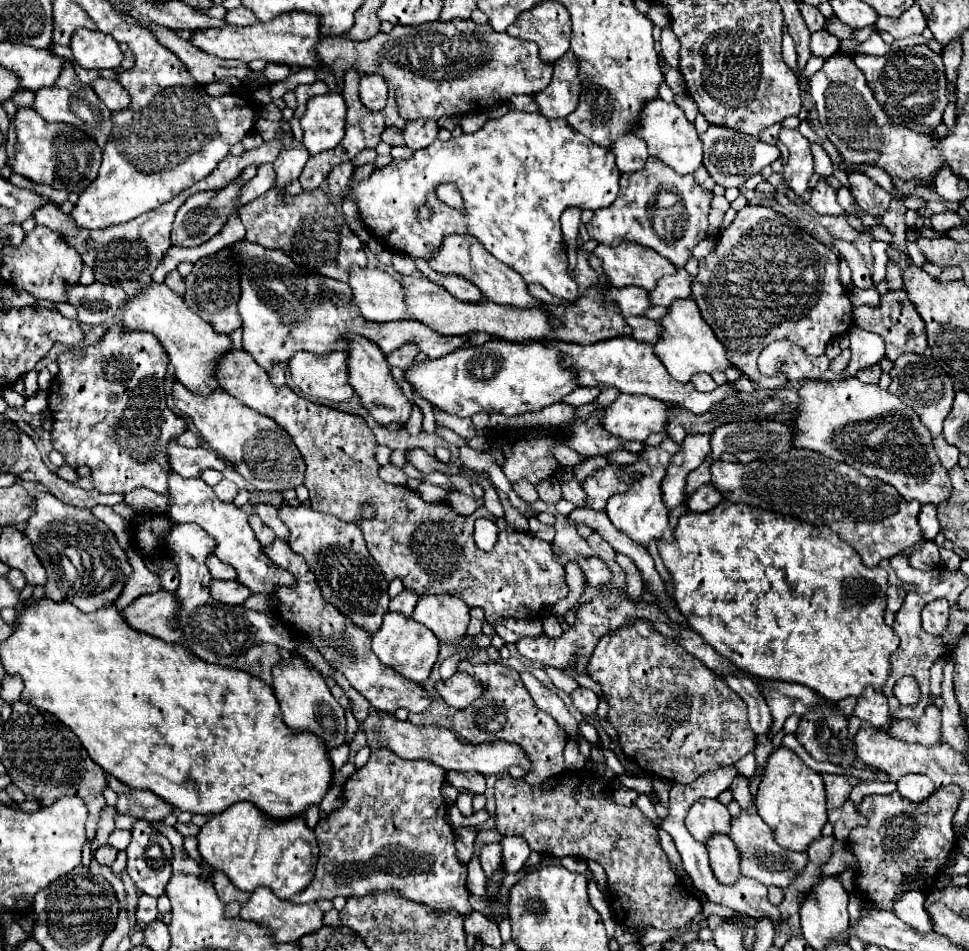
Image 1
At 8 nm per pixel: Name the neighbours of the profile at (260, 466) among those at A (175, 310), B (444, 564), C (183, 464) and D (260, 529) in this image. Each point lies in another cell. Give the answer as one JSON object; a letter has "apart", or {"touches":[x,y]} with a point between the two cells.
{"A":{"touches":[193,390]},"B":{"touches":[275,423]},"C":{"touches":[216,454]},"D":"apart"}

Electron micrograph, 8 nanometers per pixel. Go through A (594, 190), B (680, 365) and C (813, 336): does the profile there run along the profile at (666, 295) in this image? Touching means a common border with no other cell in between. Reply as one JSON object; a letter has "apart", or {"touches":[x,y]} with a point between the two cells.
{"A":"apart","B":{"touches":[678,299]},"C":{"touches":[690,286]}}

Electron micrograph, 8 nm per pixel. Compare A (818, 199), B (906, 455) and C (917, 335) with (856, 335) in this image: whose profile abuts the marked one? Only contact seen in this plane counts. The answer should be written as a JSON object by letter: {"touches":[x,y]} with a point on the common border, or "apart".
{"A":"apart","B":{"touches":[844,379]},"C":{"touches":[876,334]}}

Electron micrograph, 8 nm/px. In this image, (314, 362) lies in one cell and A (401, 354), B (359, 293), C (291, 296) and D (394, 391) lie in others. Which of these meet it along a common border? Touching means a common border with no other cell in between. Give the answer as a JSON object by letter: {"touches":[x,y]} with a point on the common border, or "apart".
{"A":"apart","B":"apart","C":{"touches":[314,354]},"D":{"touches":[347,374]}}

